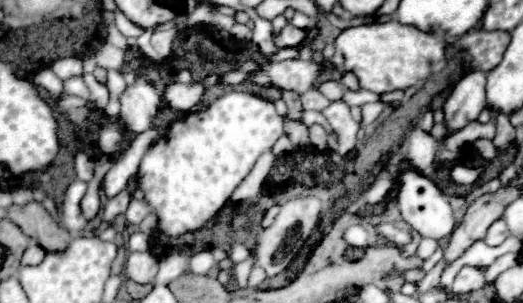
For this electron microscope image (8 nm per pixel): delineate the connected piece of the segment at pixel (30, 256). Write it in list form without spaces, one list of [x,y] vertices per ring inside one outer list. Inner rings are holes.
[[[32,243],[32,245],[26,249],[24,257],[22,257],[22,265],[38,265],[38,263],[44,259],[44,255],[46,255],[46,251],[44,251],[38,243]]]

